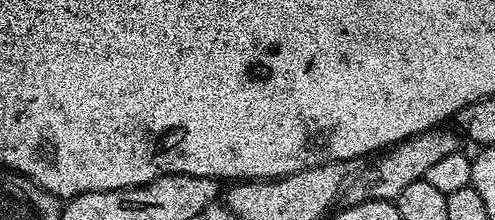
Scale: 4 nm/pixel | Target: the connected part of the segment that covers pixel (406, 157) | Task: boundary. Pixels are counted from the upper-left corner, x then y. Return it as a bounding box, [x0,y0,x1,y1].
[343,126,459,204]

